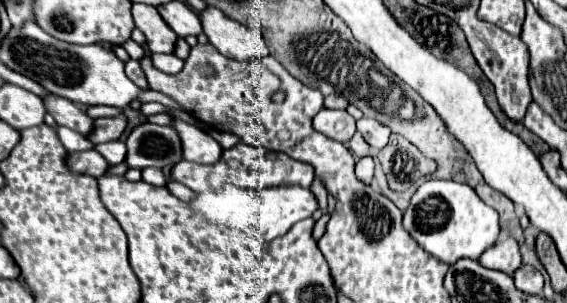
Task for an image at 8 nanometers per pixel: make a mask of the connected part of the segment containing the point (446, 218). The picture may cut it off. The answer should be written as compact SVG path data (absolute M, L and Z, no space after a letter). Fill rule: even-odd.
M430 179L418 185L402 217L404 229L436 259L454 263L456 259L478 259L480 253L498 239L498 211L488 207L466 183Z

